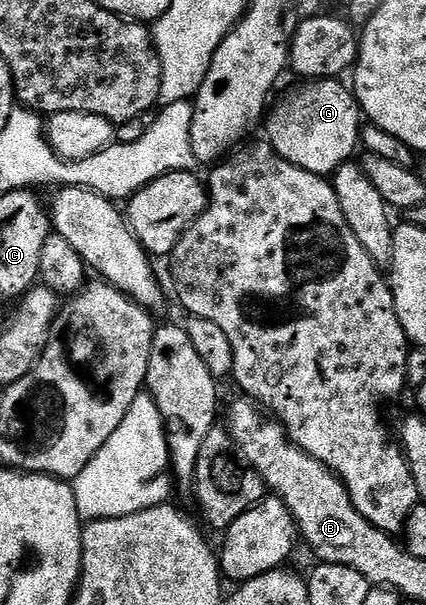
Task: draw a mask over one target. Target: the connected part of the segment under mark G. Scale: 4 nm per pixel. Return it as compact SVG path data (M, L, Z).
M319 78L302 83L292 90L265 120L267 142L281 157L318 176L331 176L342 164L347 164L361 140L362 112L349 86L343 87L337 78Z

